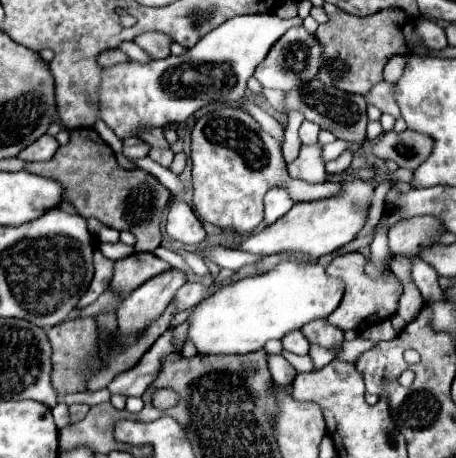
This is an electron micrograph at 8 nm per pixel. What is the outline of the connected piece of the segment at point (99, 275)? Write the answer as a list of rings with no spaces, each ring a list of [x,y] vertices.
[[[96,248],[94,250],[94,278],[92,278],[92,282],[90,282],[90,286],[88,286],[88,292],[84,292],[84,296],[80,298],[80,302],[78,302],[78,310],[80,308],[86,308],[88,304],[92,304],[102,292],[106,292],[106,288],[108,288],[108,284],[110,284],[110,280],[112,280],[112,268],[114,268],[114,262],[112,260],[108,260],[108,258],[104,258],[102,254],[100,254],[100,250]]]

